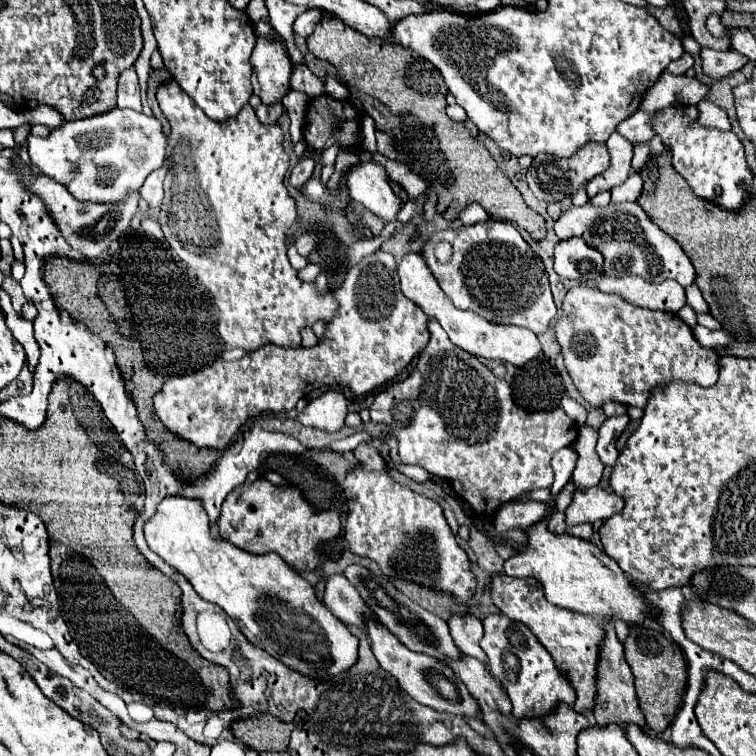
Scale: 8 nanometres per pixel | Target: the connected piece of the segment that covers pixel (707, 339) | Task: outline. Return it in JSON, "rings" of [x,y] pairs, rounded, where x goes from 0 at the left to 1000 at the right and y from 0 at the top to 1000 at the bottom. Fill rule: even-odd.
{"rings":[[[919,431],[919,447],[930,455],[930,458],[940,458],[940,460],[964,460],[967,458],[967,444],[962,444],[962,439],[956,437],[938,437],[933,431]]]}

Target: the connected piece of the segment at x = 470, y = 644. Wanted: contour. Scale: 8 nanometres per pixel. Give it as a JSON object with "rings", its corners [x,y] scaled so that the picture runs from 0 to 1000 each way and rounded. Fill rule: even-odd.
{"rings":[[[618,812],[618,815],[599,815],[594,820],[594,831],[597,831],[597,841],[599,841],[604,857],[615,868],[631,870],[644,881],[644,865],[634,854],[634,847],[639,841],[639,825],[631,817],[626,817],[623,812]]]}

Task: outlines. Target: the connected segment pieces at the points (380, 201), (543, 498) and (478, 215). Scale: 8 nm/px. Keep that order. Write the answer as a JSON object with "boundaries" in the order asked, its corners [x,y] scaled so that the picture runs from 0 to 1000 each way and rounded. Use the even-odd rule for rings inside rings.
{"boundaries":[[[[488,212],[475,214],[459,228],[462,259],[488,275],[493,283],[504,286],[509,294],[522,291],[530,278],[530,265],[520,257],[515,246],[515,230],[509,220]]],[[[710,647],[706,648],[696,655],[692,655],[688,659],[689,664],[698,664],[698,663],[712,663],[712,664],[722,664],[728,660],[729,652],[728,647]]],[[[620,270],[610,283],[607,283],[607,291],[612,294],[612,296],[634,296],[634,294],[644,294],[647,291],[647,283],[634,272],[634,270]]]]}

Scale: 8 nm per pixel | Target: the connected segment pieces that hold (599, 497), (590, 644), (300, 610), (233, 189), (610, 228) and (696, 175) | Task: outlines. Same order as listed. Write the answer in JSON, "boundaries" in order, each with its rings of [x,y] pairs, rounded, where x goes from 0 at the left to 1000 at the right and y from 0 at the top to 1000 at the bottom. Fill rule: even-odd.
{"boundaries":[[[[795,643],[763,648],[758,656],[758,664],[747,675],[750,680],[750,696],[771,693],[771,690],[787,690],[787,688],[803,688],[811,680],[819,680],[824,675],[824,659],[813,651],[803,651]]],[[[652,762],[649,767],[649,794],[663,807],[663,812],[673,815],[679,823],[689,823],[710,841],[710,847],[726,860],[737,884],[750,894],[753,905],[761,913],[761,931],[763,942],[782,939],[787,931],[790,910],[790,876],[792,860],[798,857],[800,833],[798,825],[782,815],[761,812],[755,807],[724,799],[718,788],[718,775],[708,765],[673,765],[673,762]]],[[[239,656],[218,659],[208,669],[205,683],[192,693],[192,709],[197,725],[242,759],[269,794],[295,804],[335,854],[351,860],[377,881],[430,902],[472,876],[475,847],[422,799],[414,775],[377,746],[369,733],[337,735],[295,712],[282,714],[276,685],[263,661]]],[[[226,106],[221,111],[216,111],[210,119],[208,119],[208,132],[210,132],[210,143],[216,146],[218,156],[224,159],[226,164],[226,180],[221,185],[221,235],[218,235],[218,262],[213,267],[213,280],[210,280],[210,299],[216,304],[216,312],[218,317],[224,320],[226,331],[234,336],[234,344],[245,344],[245,352],[255,354],[258,362],[261,362],[261,370],[276,384],[276,389],[282,392],[284,397],[284,405],[290,407],[290,426],[287,426],[287,439],[290,444],[295,447],[295,452],[306,460],[321,460],[321,463],[340,463],[343,458],[348,455],[366,455],[366,458],[377,458],[377,460],[390,460],[398,455],[398,434],[403,431],[414,431],[419,421],[425,423],[438,423],[446,402],[440,397],[438,389],[433,392],[419,392],[417,386],[417,376],[403,376],[393,368],[393,360],[388,357],[388,352],[382,349],[380,344],[380,307],[382,307],[382,299],[390,294],[390,265],[382,259],[377,243],[374,243],[374,235],[377,235],[377,228],[382,225],[382,206],[377,204],[374,198],[374,175],[369,169],[369,164],[361,164],[361,167],[348,167],[343,164],[340,153],[337,153],[337,146],[335,140],[324,140],[313,153],[308,156],[300,156],[295,161],[284,161],[279,156],[274,156],[266,143]],[[266,230],[287,230],[284,235],[279,235],[279,241],[269,241]]],[[[806,267],[803,272],[755,272],[734,294],[734,307],[742,317],[755,312],[771,315],[782,328],[798,336],[798,362],[819,365],[848,365],[851,370],[893,370],[903,378],[919,373],[919,357],[898,323],[882,312],[843,267]]],[[[890,138],[866,151],[861,161],[864,175],[874,180],[880,196],[888,201],[888,217],[898,233],[903,233],[911,249],[930,265],[948,270],[956,278],[978,280],[988,265],[991,246],[996,241],[996,230],[985,214],[983,190],[972,180],[972,175],[956,175],[948,169],[927,167],[922,159],[914,159],[906,151],[903,138]],[[946,246],[954,246],[954,259],[946,259]]]]}

